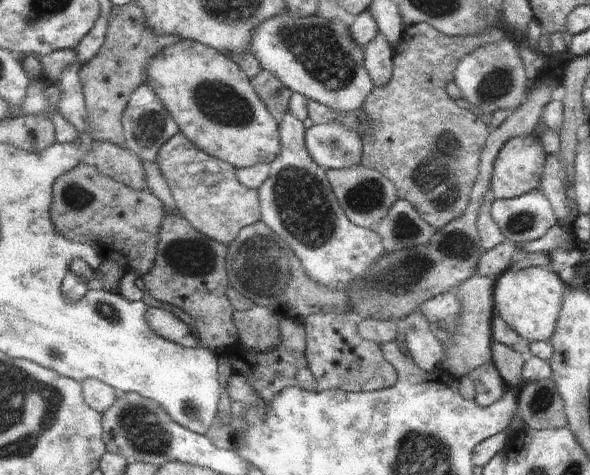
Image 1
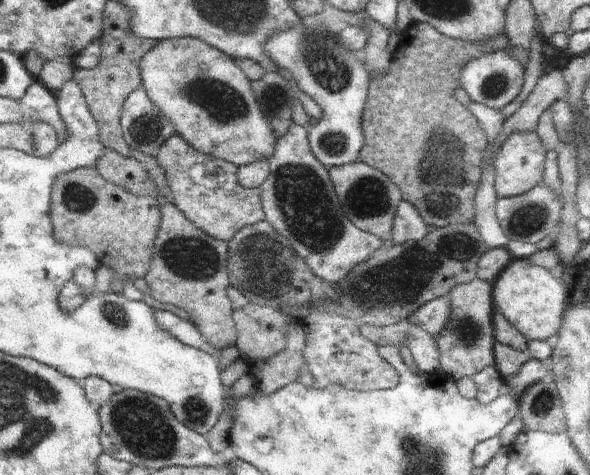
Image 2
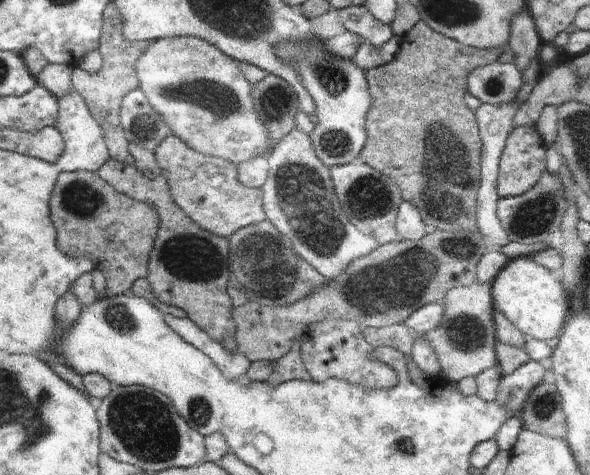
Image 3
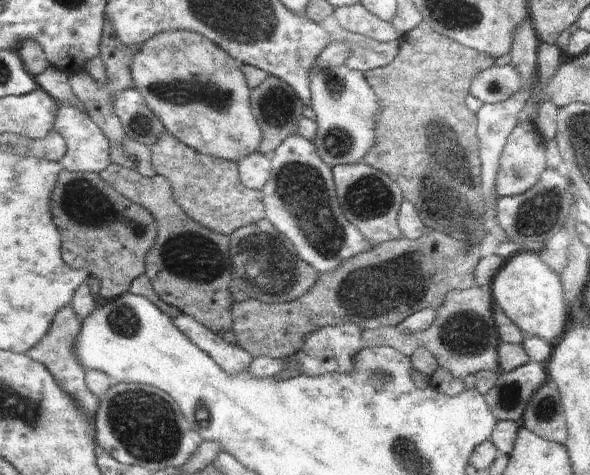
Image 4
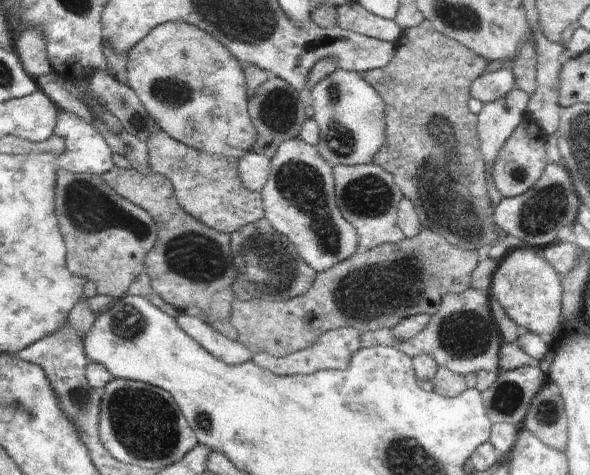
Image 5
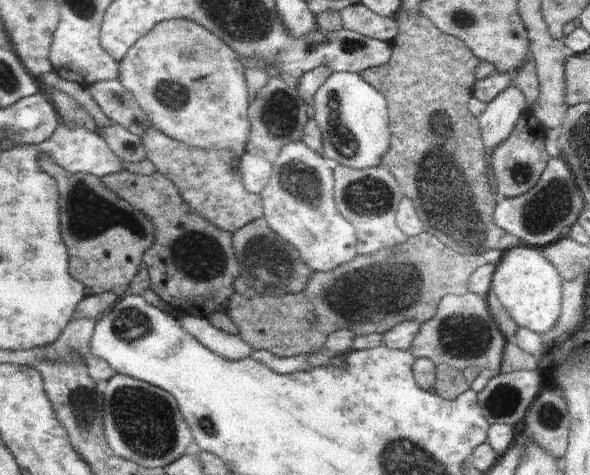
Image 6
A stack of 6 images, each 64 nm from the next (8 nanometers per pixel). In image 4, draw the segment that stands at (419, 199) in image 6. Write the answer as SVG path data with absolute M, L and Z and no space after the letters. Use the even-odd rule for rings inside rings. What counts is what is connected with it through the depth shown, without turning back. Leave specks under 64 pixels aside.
M424 20L407 32L403 34L399 40L399 53L398 56L385 67L377 68L363 72L364 78L367 83L372 87L374 94L377 96L379 102L379 111L375 117L375 144L365 154L362 162L376 167L378 170L385 172L393 178L393 181L400 187L403 198L406 201L412 202L417 208L420 215L420 220L431 229L437 230L440 233L444 233L454 237L455 239L466 238L466 242L470 244L480 244L490 239L489 232L485 229L483 223L483 214L485 211L485 200L481 191L481 160L479 157L479 140L477 137L477 116L474 111L468 108L466 105L466 98L470 94L469 88L471 80L484 69L489 69L494 65L494 59L484 53L478 52L476 49L464 46L447 36L441 35L436 32L430 24Z

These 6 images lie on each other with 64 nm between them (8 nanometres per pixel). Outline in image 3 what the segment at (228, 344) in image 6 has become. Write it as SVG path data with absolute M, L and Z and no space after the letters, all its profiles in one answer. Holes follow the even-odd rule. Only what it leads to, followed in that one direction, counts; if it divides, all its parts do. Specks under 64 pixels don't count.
M166 313L163 317L166 324L173 328L185 342L189 342L199 351L207 354L229 381L247 374L251 362L240 351L226 350L220 341L214 340L187 316L175 317Z

